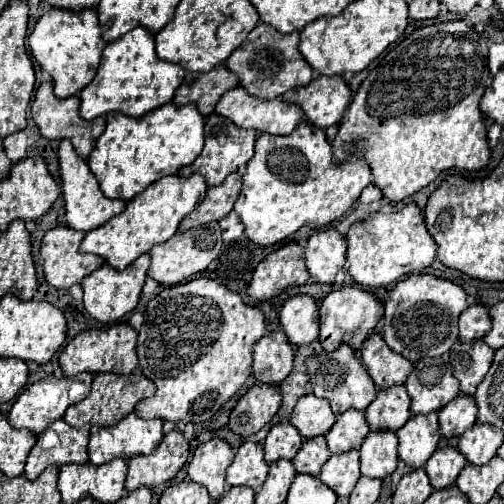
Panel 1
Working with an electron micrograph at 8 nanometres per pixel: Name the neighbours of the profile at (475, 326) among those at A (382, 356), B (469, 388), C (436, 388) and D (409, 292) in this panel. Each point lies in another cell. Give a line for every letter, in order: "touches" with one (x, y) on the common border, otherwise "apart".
A: apart
B: touches (469, 343)
C: apart
D: touches (458, 319)

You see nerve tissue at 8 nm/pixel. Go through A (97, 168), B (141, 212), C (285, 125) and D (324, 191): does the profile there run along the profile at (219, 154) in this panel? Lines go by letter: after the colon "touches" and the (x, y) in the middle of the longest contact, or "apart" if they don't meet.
A: touches (200, 151)
B: touches (192, 174)
C: touches (235, 124)
D: touches (253, 149)

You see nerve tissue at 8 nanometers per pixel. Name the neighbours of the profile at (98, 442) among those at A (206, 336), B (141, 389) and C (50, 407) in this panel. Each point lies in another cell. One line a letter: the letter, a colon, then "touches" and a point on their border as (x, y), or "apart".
A: touches (147, 419)
B: touches (114, 425)
C: apart

